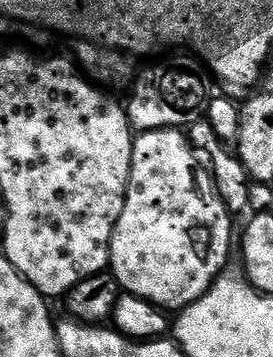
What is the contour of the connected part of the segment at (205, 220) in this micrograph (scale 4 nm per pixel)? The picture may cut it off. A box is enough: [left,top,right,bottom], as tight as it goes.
[108,129,234,312]

